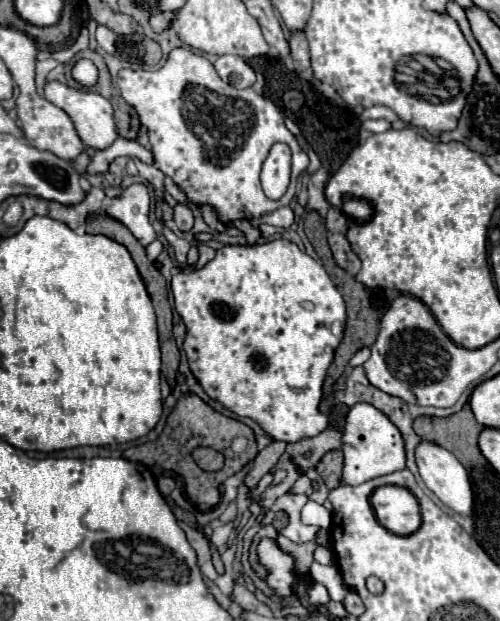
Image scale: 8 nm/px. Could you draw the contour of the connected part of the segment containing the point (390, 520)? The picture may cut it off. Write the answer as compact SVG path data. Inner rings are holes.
M378 487L372 495L372 507L376 511L378 521L396 535L410 535L422 523L420 505L416 497L404 487Z

